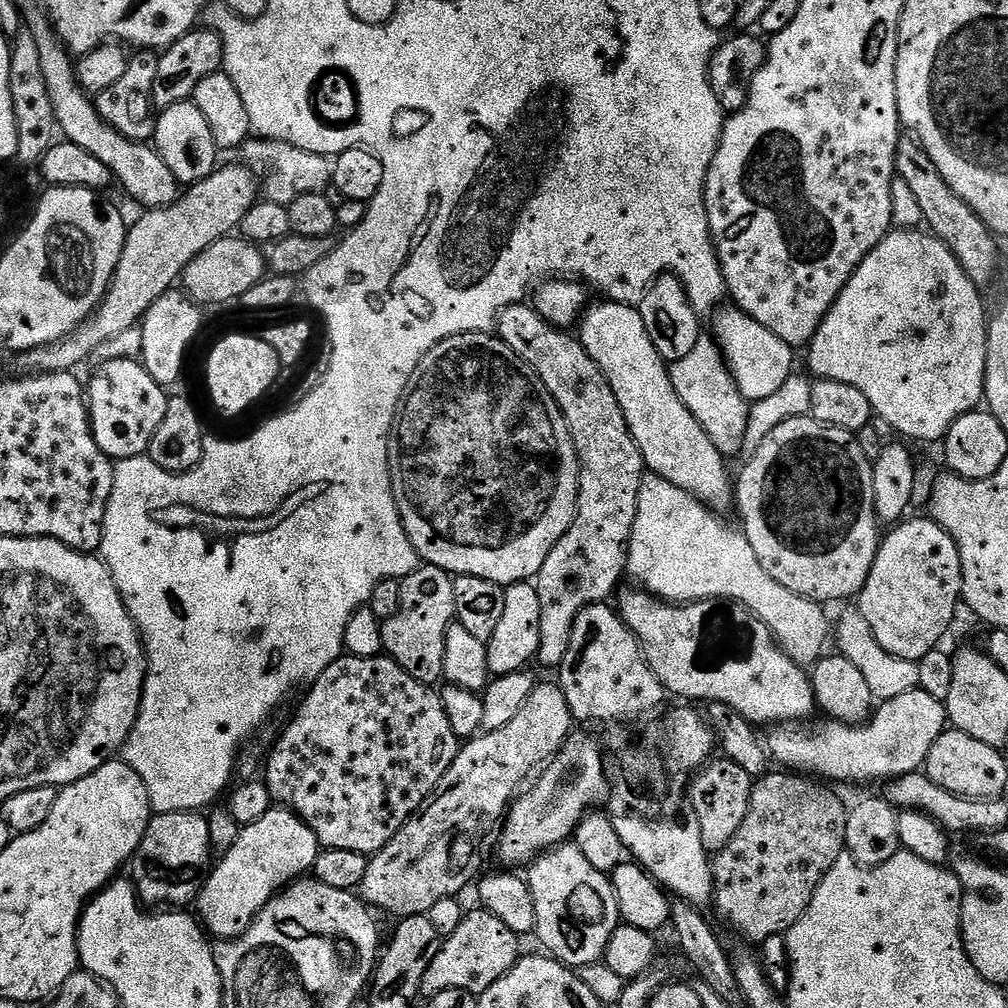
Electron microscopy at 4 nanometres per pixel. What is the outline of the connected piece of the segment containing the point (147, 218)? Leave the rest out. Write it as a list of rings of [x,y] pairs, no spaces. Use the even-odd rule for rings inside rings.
[[[238,162],[229,168],[217,167],[210,178],[191,185],[170,206],[145,211],[144,217],[133,228],[131,225],[127,229],[122,258],[114,270],[108,292],[99,308],[66,339],[46,348],[19,353],[15,357],[15,371],[20,374],[72,372],[95,348],[118,339],[131,328],[133,331],[148,313],[149,306],[162,298],[162,294],[166,294],[175,285],[172,284],[175,280],[177,283],[183,277],[186,266],[190,266],[192,259],[214,242],[231,237],[239,229],[242,218],[246,218],[246,214],[257,202],[257,173]]]

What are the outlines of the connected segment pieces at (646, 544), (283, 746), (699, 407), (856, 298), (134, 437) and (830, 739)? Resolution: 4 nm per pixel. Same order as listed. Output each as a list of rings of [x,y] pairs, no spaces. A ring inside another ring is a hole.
[[[645,473],[639,486],[639,502],[636,507],[635,522],[628,541],[629,577],[634,577],[645,591],[667,603],[692,603],[698,600],[719,599],[743,605],[769,629],[773,640],[780,645],[785,654],[801,667],[813,665],[821,659],[828,638],[828,618],[821,605],[804,596],[798,596],[793,591],[782,588],[772,588],[774,578],[762,570],[762,562],[758,562],[758,554],[750,546],[743,531],[727,528],[721,517],[713,512],[707,504],[695,500],[673,484],[652,473]]]
[[[345,654],[340,659],[326,666],[322,670],[319,678],[311,681],[307,689],[308,697],[300,704],[300,709],[296,712],[296,717],[284,728],[284,733],[280,736],[280,741],[276,744],[276,749],[269,756],[266,756],[266,783],[268,793],[272,795],[273,801],[277,805],[286,807],[306,822],[314,830],[318,838],[321,849],[333,848],[334,850],[354,850],[358,854],[371,857],[380,852],[398,830],[407,822],[415,812],[419,812],[424,807],[432,791],[438,786],[438,782],[450,770],[454,758],[460,753],[462,747],[461,737],[450,730],[450,718],[446,718],[446,710],[440,701],[440,693],[435,687],[418,682],[398,666],[386,654],[379,654],[374,657],[356,657]]]
[[[701,338],[696,344],[693,362],[681,362],[671,367],[674,390],[678,398],[690,410],[706,430],[710,442],[726,458],[740,456],[742,438],[744,437],[744,422],[746,419],[746,401],[744,395],[738,390],[734,378],[730,374],[728,365],[724,362],[724,355],[720,352],[720,345],[712,338]]]
[[[893,230],[884,237],[874,250],[856,267],[854,274],[846,282],[846,286],[832,303],[832,308],[824,315],[824,321],[818,326],[811,344],[807,345],[808,368],[813,377],[834,382],[846,382],[846,386],[854,386],[862,390],[870,402],[873,413],[881,416],[890,424],[893,433],[901,432],[912,440],[943,441],[951,424],[966,413],[979,409],[984,400],[984,379],[986,378],[986,338],[988,337],[989,317],[984,316],[984,300],[980,297],[981,289],[962,270],[958,258],[937,236],[925,234],[920,230]]]
[[[139,359],[106,361],[86,380],[88,421],[98,450],[113,462],[145,455],[154,438],[154,430],[158,430],[162,418],[166,418],[170,396],[164,392],[167,392],[165,385],[154,382]]]
[[[915,688],[906,694],[898,694],[898,698],[883,701],[873,711],[870,719],[859,726],[835,722],[824,724],[816,724],[813,728],[804,728],[808,726],[773,727],[769,731],[772,733],[768,736],[768,744],[766,740],[766,751],[769,757],[775,763],[777,760],[780,763],[777,765],[785,769],[815,774],[828,782],[833,782],[832,780],[841,780],[844,784],[872,784],[875,780],[891,782],[897,776],[905,776],[923,769],[924,759],[930,754],[930,746],[934,746],[934,742],[946,731],[948,710],[945,701],[930,698],[930,694],[926,694],[920,688]]]

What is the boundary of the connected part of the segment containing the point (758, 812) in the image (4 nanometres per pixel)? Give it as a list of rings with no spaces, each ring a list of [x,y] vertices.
[[[788,770],[769,771],[767,774],[759,777],[752,785],[752,797],[750,798],[750,806],[746,818],[742,822],[742,826],[738,826],[738,832],[734,834],[734,838],[730,838],[727,846],[718,853],[715,853],[712,860],[712,887],[714,889],[714,909],[732,928],[741,928],[744,936],[748,940],[756,940],[763,942],[770,938],[771,935],[787,934],[797,922],[802,918],[802,914],[810,906],[810,902],[814,898],[814,890],[822,882],[822,878],[830,870],[830,866],[834,866],[834,862],[838,862],[838,858],[845,855],[846,824],[849,809],[845,806],[834,793],[831,792],[829,785],[824,782],[817,782],[815,779],[809,778],[804,774],[793,774]]]

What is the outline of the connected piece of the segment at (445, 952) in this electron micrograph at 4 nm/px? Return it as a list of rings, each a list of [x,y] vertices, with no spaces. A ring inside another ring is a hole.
[[[483,910],[469,911],[464,921],[441,943],[438,954],[434,954],[434,962],[426,970],[420,986],[420,996],[430,998],[442,990],[466,990],[473,994],[485,992],[498,978],[502,978],[521,959],[521,937],[516,936],[502,922],[502,918],[494,918],[494,914]]]

